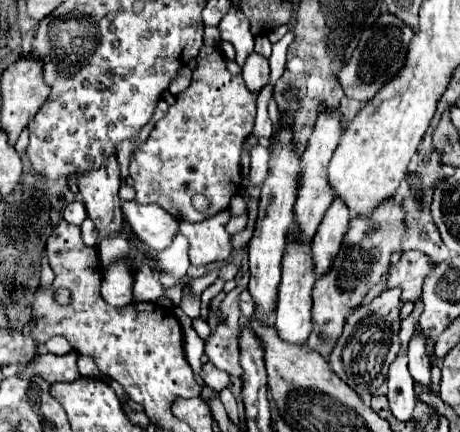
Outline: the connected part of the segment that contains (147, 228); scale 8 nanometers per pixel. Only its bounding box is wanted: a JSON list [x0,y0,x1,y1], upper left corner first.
[122,201,178,251]

